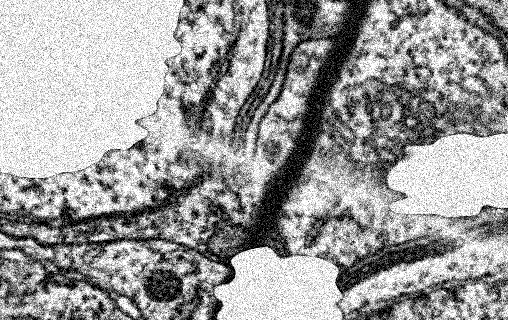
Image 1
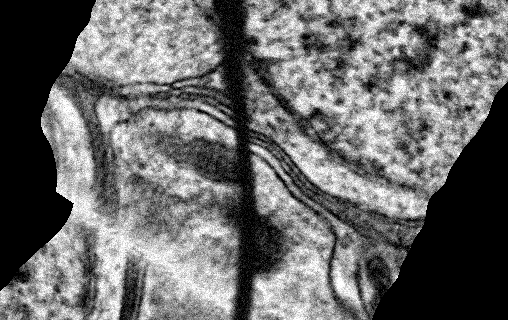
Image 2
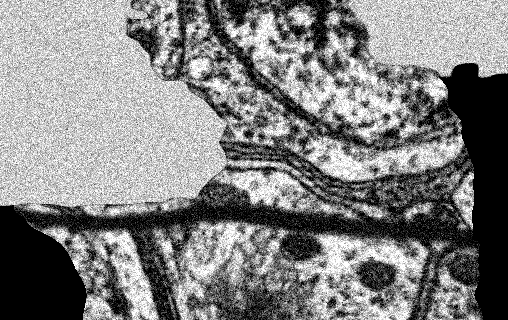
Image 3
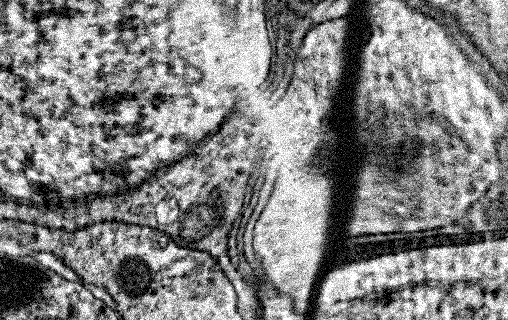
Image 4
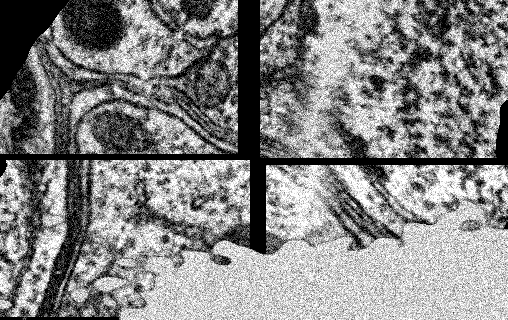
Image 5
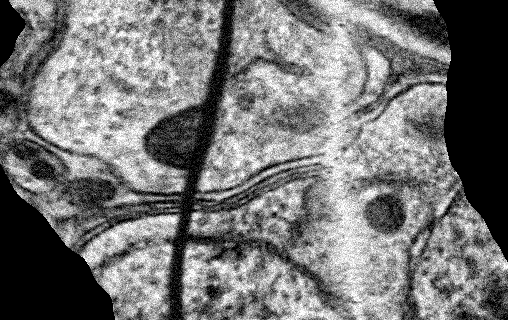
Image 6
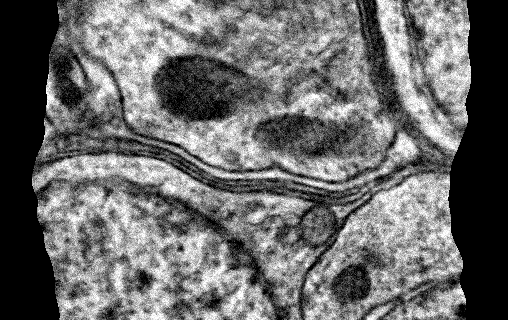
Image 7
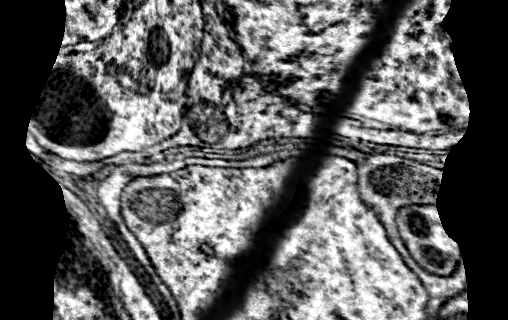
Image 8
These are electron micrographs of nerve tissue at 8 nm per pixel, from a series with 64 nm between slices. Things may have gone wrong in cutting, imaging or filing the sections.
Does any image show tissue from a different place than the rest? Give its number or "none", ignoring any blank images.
none

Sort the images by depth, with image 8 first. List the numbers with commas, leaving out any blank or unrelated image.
8, 5, 6, 1, 7, 2, 3, 4

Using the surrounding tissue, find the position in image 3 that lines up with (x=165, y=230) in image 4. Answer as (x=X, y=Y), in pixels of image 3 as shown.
(x=182, y=70)

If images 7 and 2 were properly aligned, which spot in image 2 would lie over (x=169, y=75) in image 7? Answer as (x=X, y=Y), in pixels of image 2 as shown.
(x=272, y=264)

